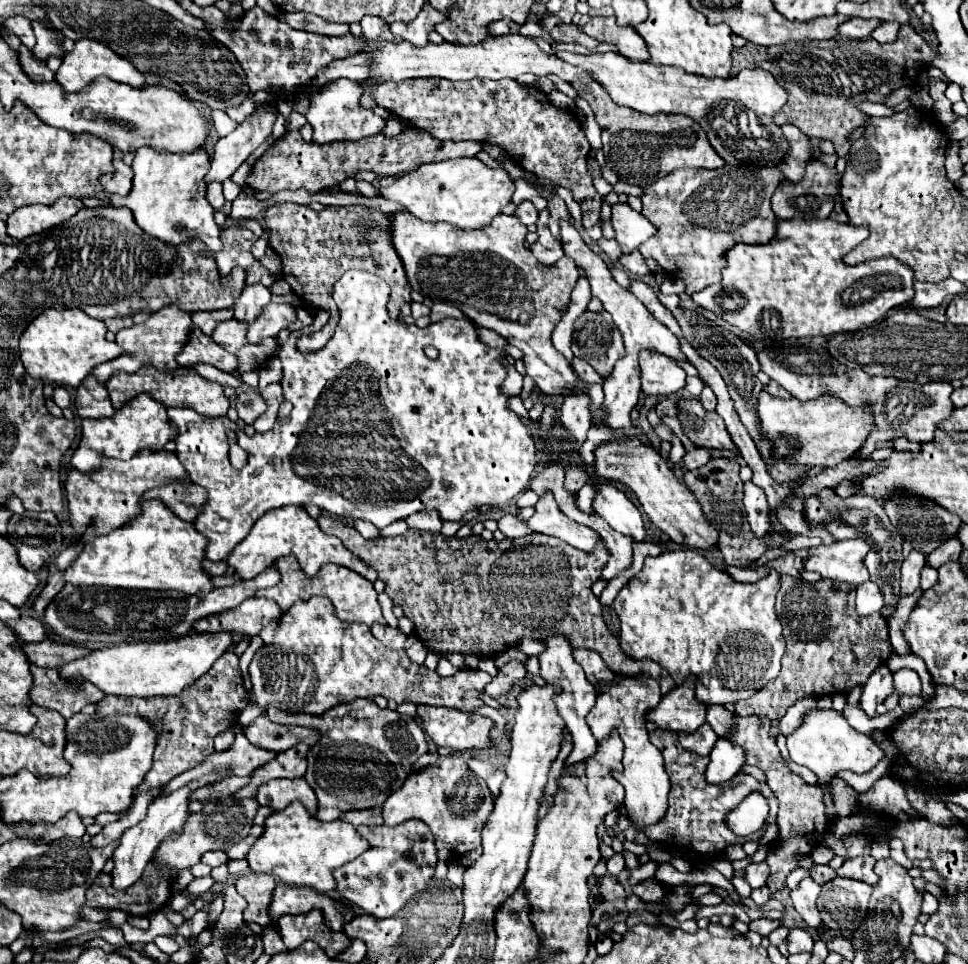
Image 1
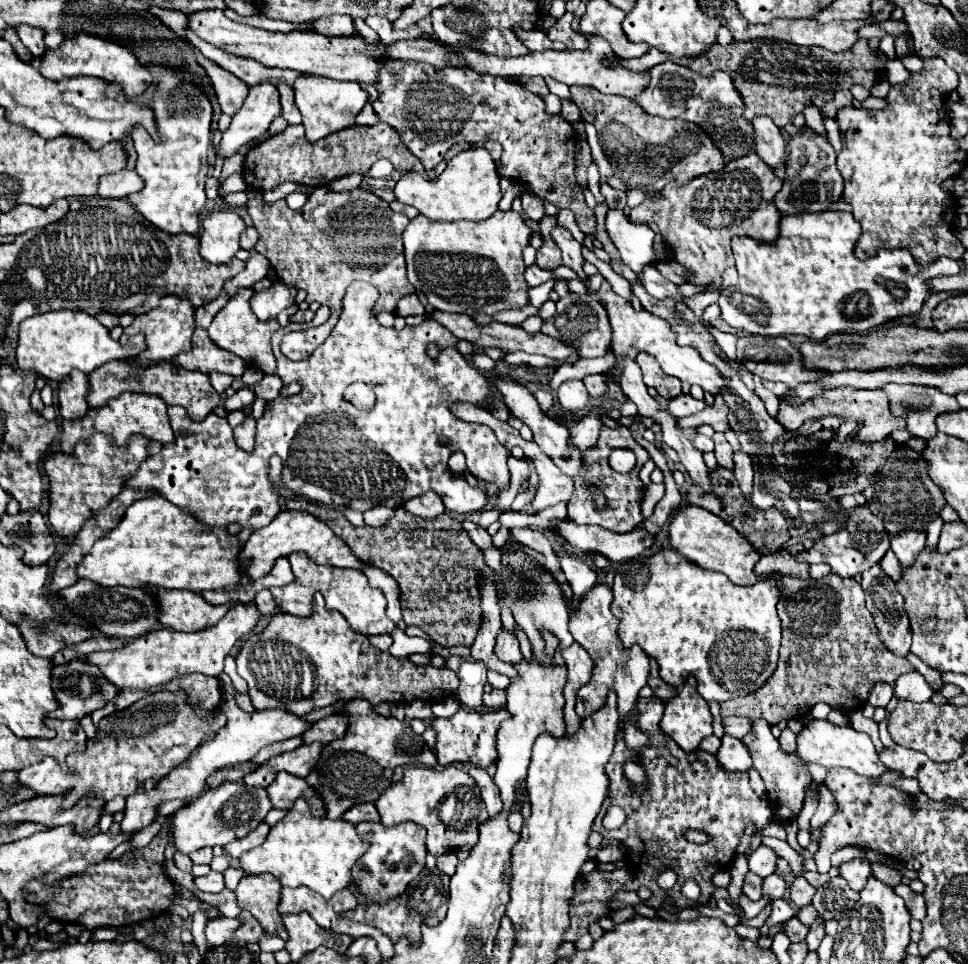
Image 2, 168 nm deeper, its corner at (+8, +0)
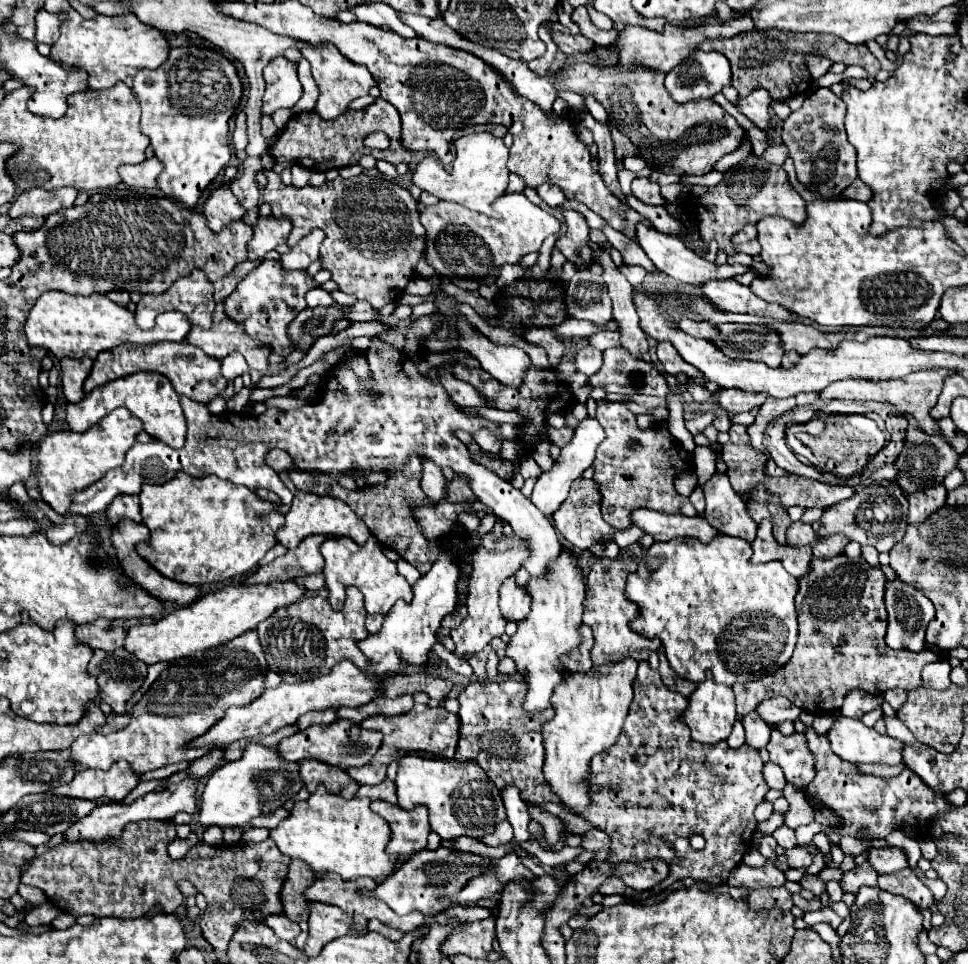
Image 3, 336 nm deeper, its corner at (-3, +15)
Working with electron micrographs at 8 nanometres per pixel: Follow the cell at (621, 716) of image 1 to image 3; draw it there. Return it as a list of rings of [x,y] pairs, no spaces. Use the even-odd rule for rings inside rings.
[[[634,542],[634,546],[620,550],[616,560],[600,558],[588,574],[588,588],[586,588],[586,598],[584,598],[582,622],[588,624],[592,628],[592,634],[594,634],[594,646],[590,652],[594,666],[602,666],[608,662],[620,662],[628,656],[632,656],[636,662],[648,660],[650,652],[660,648],[658,638],[644,638],[644,636],[636,634],[634,630],[630,630],[630,626],[628,626],[638,616],[640,610],[634,602],[630,602],[624,596],[626,576],[636,571],[639,563],[646,556],[646,550],[648,548],[644,548],[640,542]]]

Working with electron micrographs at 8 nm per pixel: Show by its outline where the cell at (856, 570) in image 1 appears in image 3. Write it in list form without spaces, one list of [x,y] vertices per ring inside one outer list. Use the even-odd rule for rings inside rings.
[[[878,480],[864,486],[862,490],[856,490],[852,498],[826,508],[822,518],[816,520],[812,528],[816,530],[818,536],[832,536],[832,534],[844,532],[850,540],[862,546],[872,544],[878,548],[878,552],[888,552],[892,544],[896,544],[904,534],[906,524],[908,524],[906,494],[896,484],[896,480]]]

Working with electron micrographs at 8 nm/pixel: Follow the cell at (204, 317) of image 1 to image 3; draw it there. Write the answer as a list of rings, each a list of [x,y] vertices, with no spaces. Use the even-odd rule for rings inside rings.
[[[246,260],[246,262],[240,262],[228,276],[216,280],[216,282],[214,282],[214,296],[216,296],[216,302],[226,300],[226,296],[232,294],[232,290],[236,288],[236,284],[238,284],[252,268],[256,268],[260,262],[262,262],[262,260]]]

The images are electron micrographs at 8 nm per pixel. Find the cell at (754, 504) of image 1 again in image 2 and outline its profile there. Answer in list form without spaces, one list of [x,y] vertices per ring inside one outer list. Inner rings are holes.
[[[743,451],[735,453],[735,469],[733,469],[733,473],[739,479],[741,493],[747,497],[747,501],[751,501],[751,493],[753,493],[753,463],[751,463],[751,457],[745,455]]]

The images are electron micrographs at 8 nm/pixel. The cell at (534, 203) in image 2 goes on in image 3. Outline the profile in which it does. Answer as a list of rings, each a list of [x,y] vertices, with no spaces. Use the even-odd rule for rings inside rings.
[[[542,184],[540,188],[536,188],[536,192],[538,192],[538,196],[540,196],[548,206],[552,206],[552,208],[560,208],[562,202],[566,200],[564,192],[560,192],[560,188],[556,188],[554,184]]]

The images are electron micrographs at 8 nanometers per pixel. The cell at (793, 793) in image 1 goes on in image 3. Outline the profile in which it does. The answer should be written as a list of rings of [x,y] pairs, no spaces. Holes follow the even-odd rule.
[[[772,728],[766,750],[770,752],[770,760],[782,768],[786,780],[796,784],[796,788],[804,788],[804,784],[808,784],[808,780],[816,774],[804,734],[782,736],[776,728]]]

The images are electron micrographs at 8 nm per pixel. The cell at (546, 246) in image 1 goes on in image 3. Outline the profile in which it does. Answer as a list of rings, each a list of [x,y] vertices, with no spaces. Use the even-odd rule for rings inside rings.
[[[564,210],[564,218],[566,218],[566,232],[558,238],[556,248],[558,248],[570,262],[574,262],[576,266],[582,268],[582,266],[590,264],[590,260],[592,260],[592,248],[588,246],[588,242],[590,242],[590,226],[588,226],[586,218],[584,218],[582,214],[574,212],[574,210]]]

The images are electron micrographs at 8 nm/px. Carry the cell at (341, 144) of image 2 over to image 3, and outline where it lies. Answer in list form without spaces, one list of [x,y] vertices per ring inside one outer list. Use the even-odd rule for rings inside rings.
[[[378,98],[364,110],[348,110],[344,116],[336,120],[322,120],[316,112],[302,112],[294,114],[286,124],[284,132],[278,136],[276,144],[270,148],[270,154],[276,162],[296,162],[308,170],[328,170],[328,168],[344,168],[356,164],[362,154],[372,154],[370,148],[364,148],[364,138],[370,132],[382,130],[390,138],[390,148],[384,150],[384,158],[390,164],[412,164],[412,152],[400,148],[400,116],[396,108]]]

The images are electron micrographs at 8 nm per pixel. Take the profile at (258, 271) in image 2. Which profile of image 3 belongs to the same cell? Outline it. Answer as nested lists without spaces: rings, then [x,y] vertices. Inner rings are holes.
[[[260,216],[258,222],[254,224],[254,234],[252,240],[248,242],[248,258],[258,260],[264,258],[266,252],[274,250],[278,244],[284,244],[290,236],[292,230],[292,220],[286,216]]]

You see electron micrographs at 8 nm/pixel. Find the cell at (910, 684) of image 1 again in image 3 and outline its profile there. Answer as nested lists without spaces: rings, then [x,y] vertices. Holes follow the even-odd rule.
[[[946,658],[928,664],[922,672],[922,680],[926,688],[934,688],[934,690],[946,690],[950,686],[950,664]]]

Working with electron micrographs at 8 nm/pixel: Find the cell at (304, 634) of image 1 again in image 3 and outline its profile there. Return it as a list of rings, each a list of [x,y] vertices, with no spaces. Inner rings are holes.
[[[348,588],[346,604],[340,612],[332,610],[328,600],[322,596],[306,596],[296,604],[290,604],[288,608],[278,608],[268,620],[258,624],[256,630],[270,670],[278,672],[284,682],[300,682],[322,676],[340,660],[356,660],[360,668],[368,664],[368,660],[356,648],[356,642],[368,636],[364,620],[366,610],[362,592],[356,588]]]

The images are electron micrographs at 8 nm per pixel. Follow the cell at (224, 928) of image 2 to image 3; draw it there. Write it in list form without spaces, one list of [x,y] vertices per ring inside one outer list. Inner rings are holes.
[[[270,916],[264,924],[270,926],[280,940],[288,940],[290,942],[300,934],[300,926],[296,922],[292,922],[292,920],[284,918],[284,916]]]

